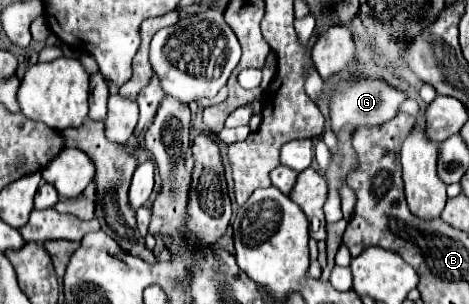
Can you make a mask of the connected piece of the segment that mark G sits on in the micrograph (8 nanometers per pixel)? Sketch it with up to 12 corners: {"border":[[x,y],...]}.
{"border":[[375,79],[343,81],[331,95],[339,155],[329,171],[327,223],[341,219],[339,185],[357,163],[351,135],[397,115],[401,91]]}

